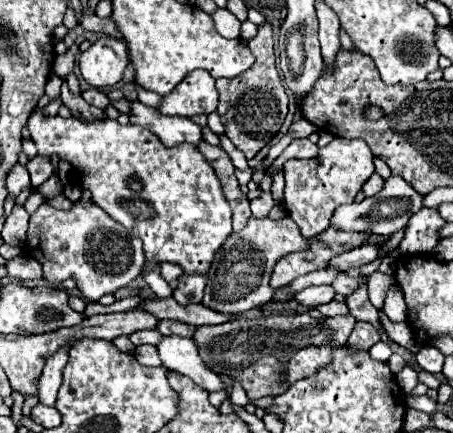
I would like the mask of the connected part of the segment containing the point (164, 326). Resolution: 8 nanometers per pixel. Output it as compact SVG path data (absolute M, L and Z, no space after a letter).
M160 320L158 324L158 330L164 334L164 336L186 336L190 338L194 334L194 328L190 328L190 324L182 324L182 322L176 322L176 320Z

